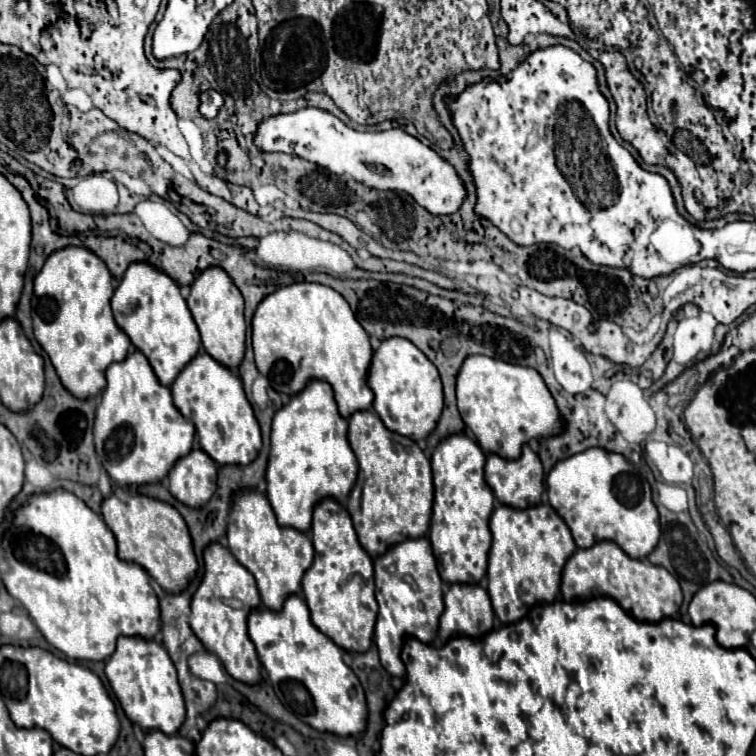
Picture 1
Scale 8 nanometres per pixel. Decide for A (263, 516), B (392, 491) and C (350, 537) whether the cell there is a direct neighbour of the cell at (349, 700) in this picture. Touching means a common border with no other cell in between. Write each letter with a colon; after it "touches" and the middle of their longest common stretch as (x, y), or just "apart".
A: touches (282, 605)
B: apart
C: touches (318, 627)

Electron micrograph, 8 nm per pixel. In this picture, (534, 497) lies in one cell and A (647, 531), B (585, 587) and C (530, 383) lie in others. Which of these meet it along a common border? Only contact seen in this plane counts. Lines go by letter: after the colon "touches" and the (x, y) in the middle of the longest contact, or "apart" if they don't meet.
A: touches (544, 488)
B: apart
C: touches (509, 458)

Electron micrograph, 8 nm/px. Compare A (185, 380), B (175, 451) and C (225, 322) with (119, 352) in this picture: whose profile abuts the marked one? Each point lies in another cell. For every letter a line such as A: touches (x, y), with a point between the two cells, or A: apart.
A: apart
B: touches (108, 366)
C: apart

